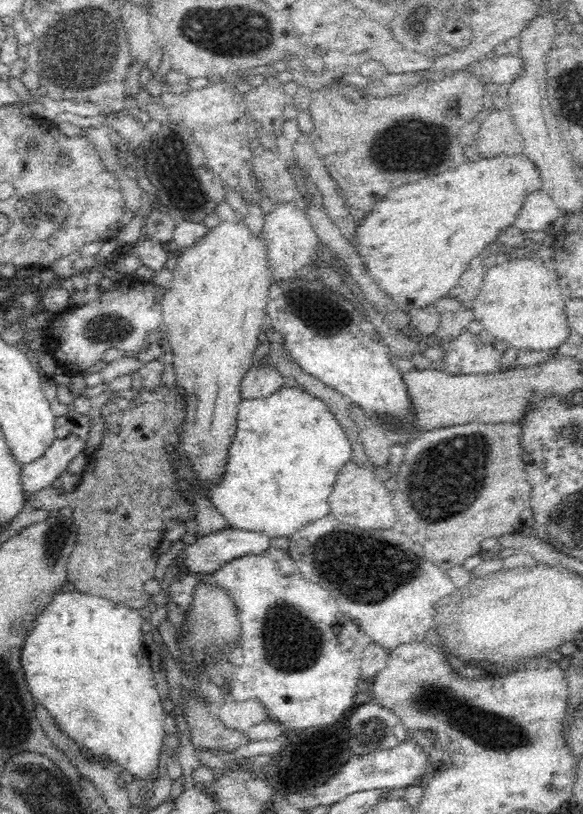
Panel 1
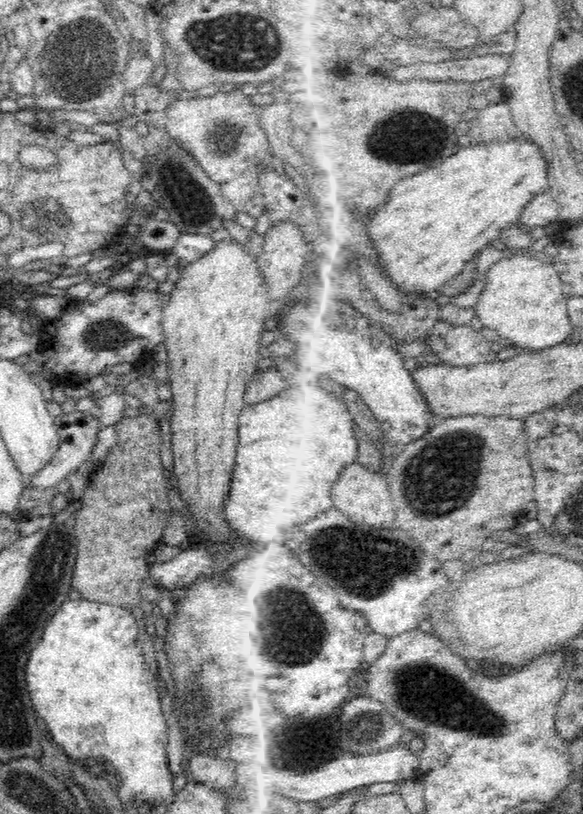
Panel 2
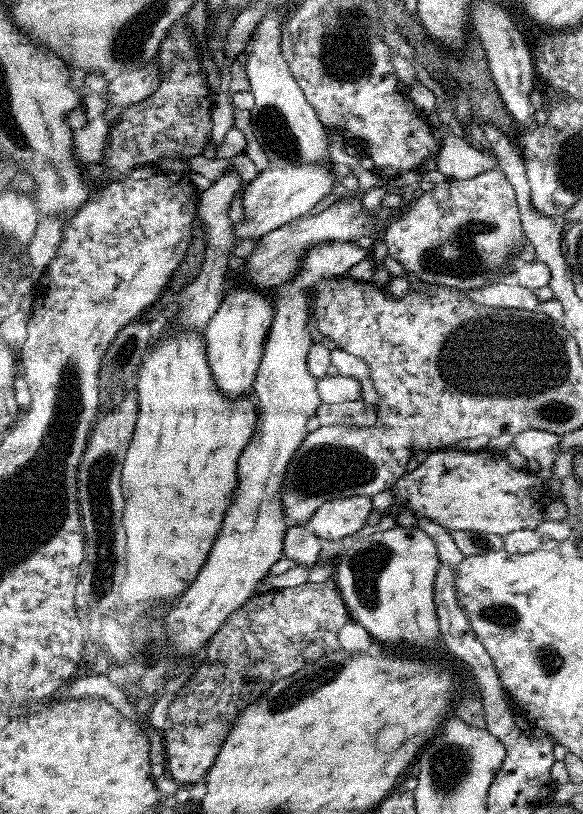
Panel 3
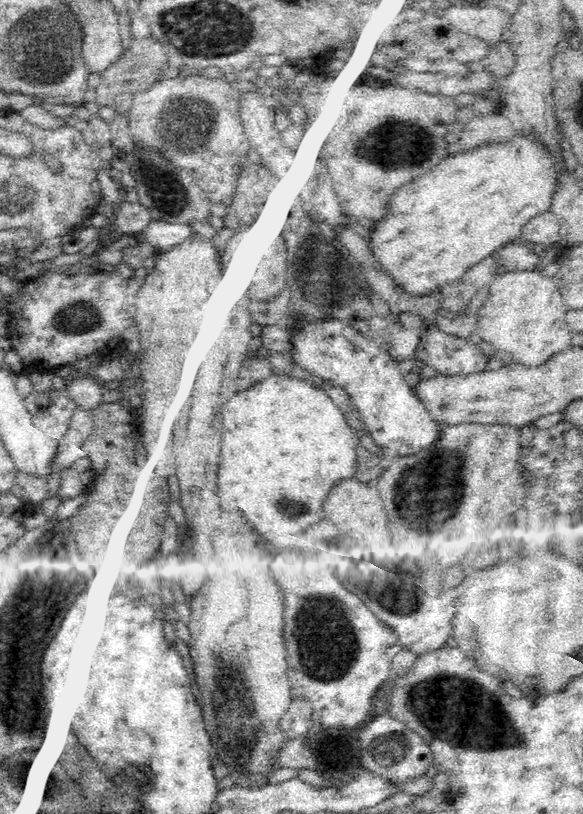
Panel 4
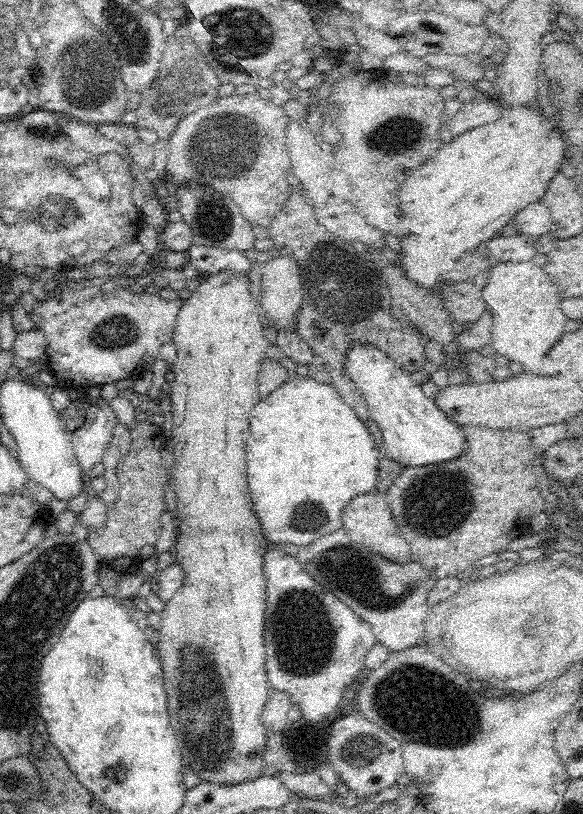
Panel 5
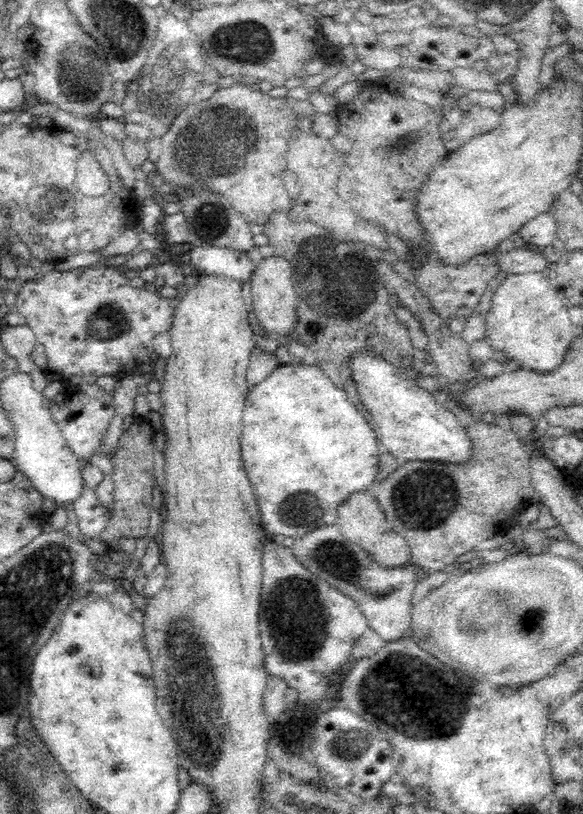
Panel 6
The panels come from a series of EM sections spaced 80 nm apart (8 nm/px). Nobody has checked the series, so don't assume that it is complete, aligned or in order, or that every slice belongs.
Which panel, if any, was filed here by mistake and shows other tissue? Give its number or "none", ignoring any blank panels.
3

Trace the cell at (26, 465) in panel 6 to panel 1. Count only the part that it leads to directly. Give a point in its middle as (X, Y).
(13, 385)

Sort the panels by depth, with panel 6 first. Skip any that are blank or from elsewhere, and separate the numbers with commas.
6, 5, 4, 2, 1

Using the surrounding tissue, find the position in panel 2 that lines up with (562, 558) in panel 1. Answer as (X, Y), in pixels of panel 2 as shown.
(563, 551)

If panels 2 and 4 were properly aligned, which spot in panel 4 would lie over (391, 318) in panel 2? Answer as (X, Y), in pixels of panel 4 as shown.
(384, 327)

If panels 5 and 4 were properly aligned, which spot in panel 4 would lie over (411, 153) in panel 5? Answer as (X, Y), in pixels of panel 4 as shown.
(410, 162)

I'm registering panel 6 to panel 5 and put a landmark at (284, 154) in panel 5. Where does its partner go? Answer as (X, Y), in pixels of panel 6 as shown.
(277, 146)

